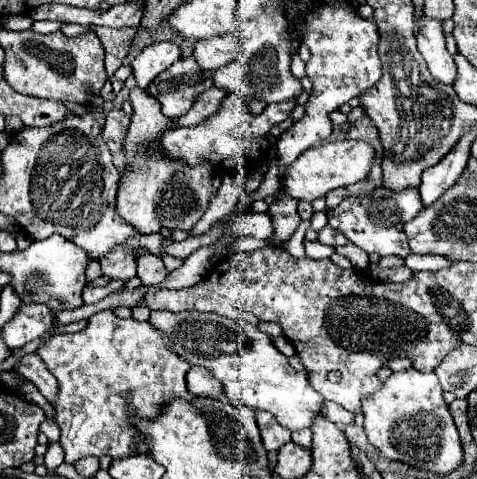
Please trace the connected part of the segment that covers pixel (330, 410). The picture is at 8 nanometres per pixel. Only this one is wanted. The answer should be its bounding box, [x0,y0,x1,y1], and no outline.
[323,401,355,427]

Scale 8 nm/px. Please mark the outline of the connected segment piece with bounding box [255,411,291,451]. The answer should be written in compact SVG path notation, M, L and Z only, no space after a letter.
M255 411L255 419L267 451L277 451L281 445L285 445L291 439L291 431L285 431L285 427L281 427L277 419L267 411Z

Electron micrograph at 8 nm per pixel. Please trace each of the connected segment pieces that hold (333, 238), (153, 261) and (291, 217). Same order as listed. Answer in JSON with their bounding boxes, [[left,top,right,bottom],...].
[[319,225,349,247],[137,255,167,285],[269,189,301,247]]

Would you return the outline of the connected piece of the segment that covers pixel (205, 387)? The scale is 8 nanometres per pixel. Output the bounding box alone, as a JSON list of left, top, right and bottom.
[187,367,223,397]

